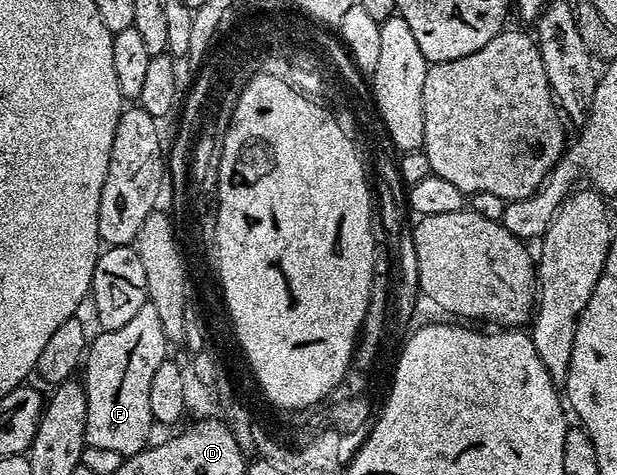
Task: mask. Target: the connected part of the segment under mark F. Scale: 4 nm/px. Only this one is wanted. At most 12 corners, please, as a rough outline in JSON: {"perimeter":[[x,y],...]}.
{"perimeter":[[149,302],[84,357],[86,443],[134,456],[168,359]]}

